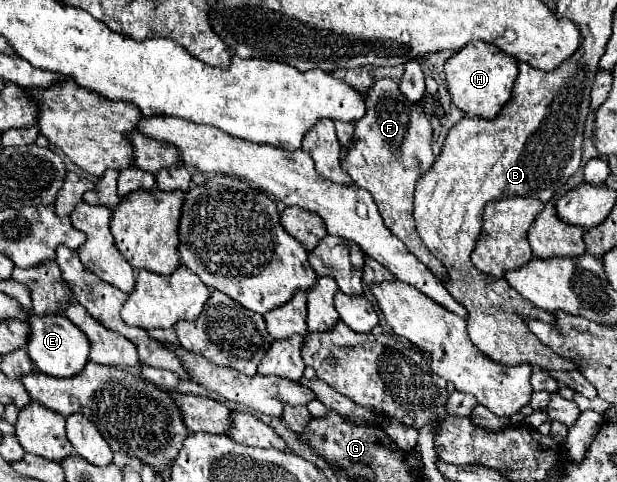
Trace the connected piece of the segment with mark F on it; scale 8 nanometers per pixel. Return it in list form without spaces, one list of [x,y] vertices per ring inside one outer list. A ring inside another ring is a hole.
[[[391,79],[375,81],[371,91],[365,95],[365,105],[367,113],[355,125],[353,143],[347,147],[341,159],[341,169],[349,173],[357,187],[367,189],[373,195],[387,229],[395,237],[399,237],[407,245],[407,249],[423,265],[427,265],[435,277],[439,277],[441,283],[447,283],[447,271],[443,263],[429,253],[429,249],[417,235],[413,219],[415,183],[435,161],[435,155],[431,151],[431,123],[417,105],[411,105],[405,99],[399,85]]]

